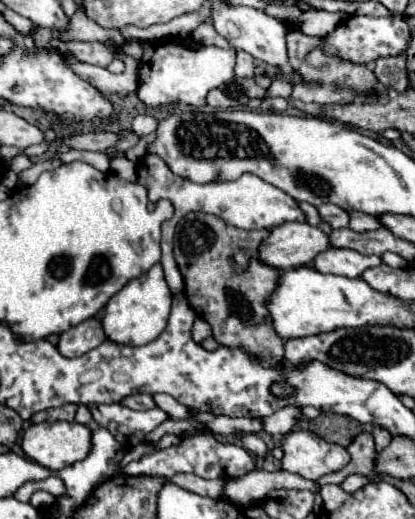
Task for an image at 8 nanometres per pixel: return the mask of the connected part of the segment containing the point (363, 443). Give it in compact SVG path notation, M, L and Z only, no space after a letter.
M360 433L360 435L350 443L348 453L352 455L352 461L350 461L344 469L320 477L320 479L318 479L320 485L326 485L326 483L336 483L336 485L340 485L340 483L342 483L348 475L352 475L352 473L362 473L362 475L366 475L366 477L374 477L374 475L376 475L374 463L372 463L376 451L374 451L374 441L372 441L372 435L370 435L370 433Z

